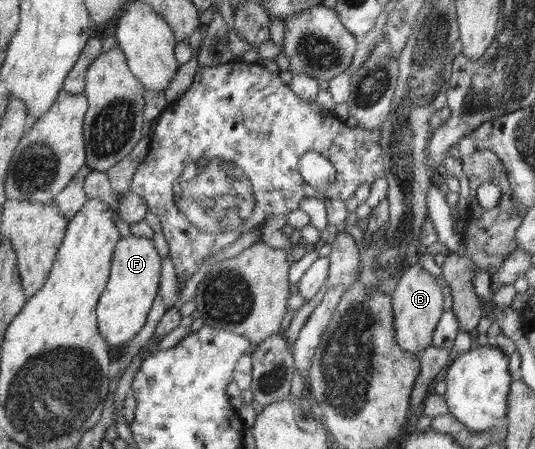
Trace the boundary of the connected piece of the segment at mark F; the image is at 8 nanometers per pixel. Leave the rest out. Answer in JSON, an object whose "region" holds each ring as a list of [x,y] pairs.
{"region":[[[131,234],[116,243],[111,266],[110,278],[98,299],[97,327],[110,347],[120,347],[132,340],[146,322],[161,279],[161,257],[152,239]]]}

